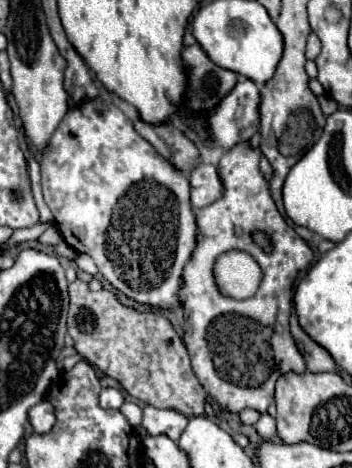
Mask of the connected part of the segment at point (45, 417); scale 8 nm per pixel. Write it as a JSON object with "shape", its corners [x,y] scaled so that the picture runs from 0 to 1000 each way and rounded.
{"shape":[[[116,855],[111,863],[99,863],[82,876],[82,897],[88,897],[88,910],[105,927],[134,927],[156,906],[156,876],[151,876],[145,859]]]}

